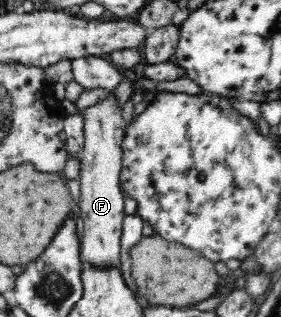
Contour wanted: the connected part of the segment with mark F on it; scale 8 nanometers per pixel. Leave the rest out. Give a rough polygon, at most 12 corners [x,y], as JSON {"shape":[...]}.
{"shape":[[109,92],[83,118],[80,252],[120,263],[125,216],[121,141]]}

